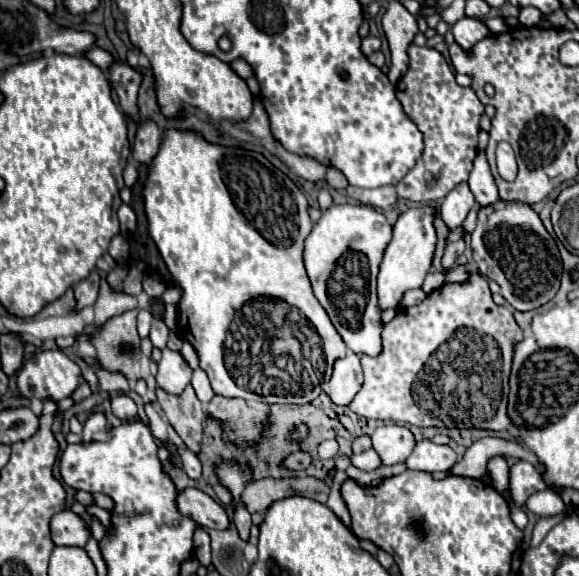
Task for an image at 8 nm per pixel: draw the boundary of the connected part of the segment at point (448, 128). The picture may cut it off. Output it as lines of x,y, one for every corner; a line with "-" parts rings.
411,43
407,47
407,55
409,69
395,85
395,93
405,115
423,133
425,147
415,167
397,183
397,193
401,199
429,203
443,199
457,183
467,181
477,155
477,133
483,103
471,87
459,87
455,83
455,75
439,51

